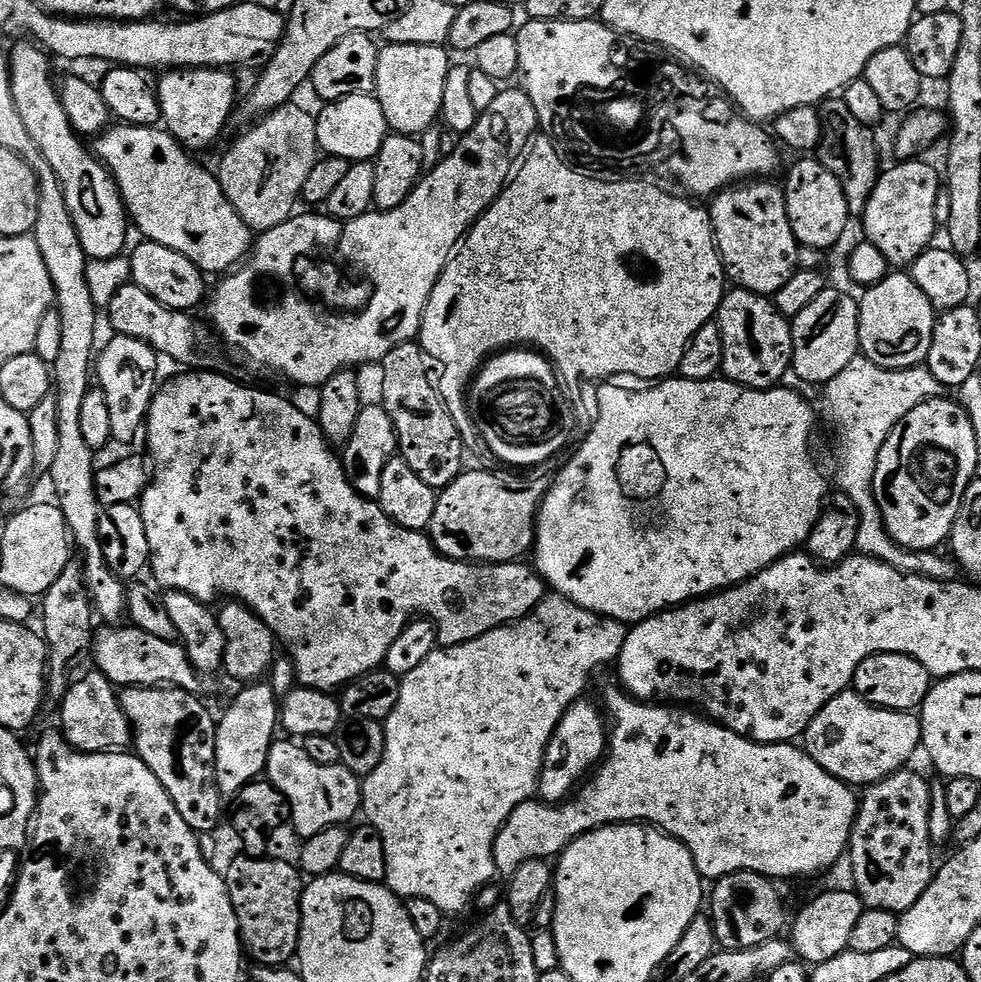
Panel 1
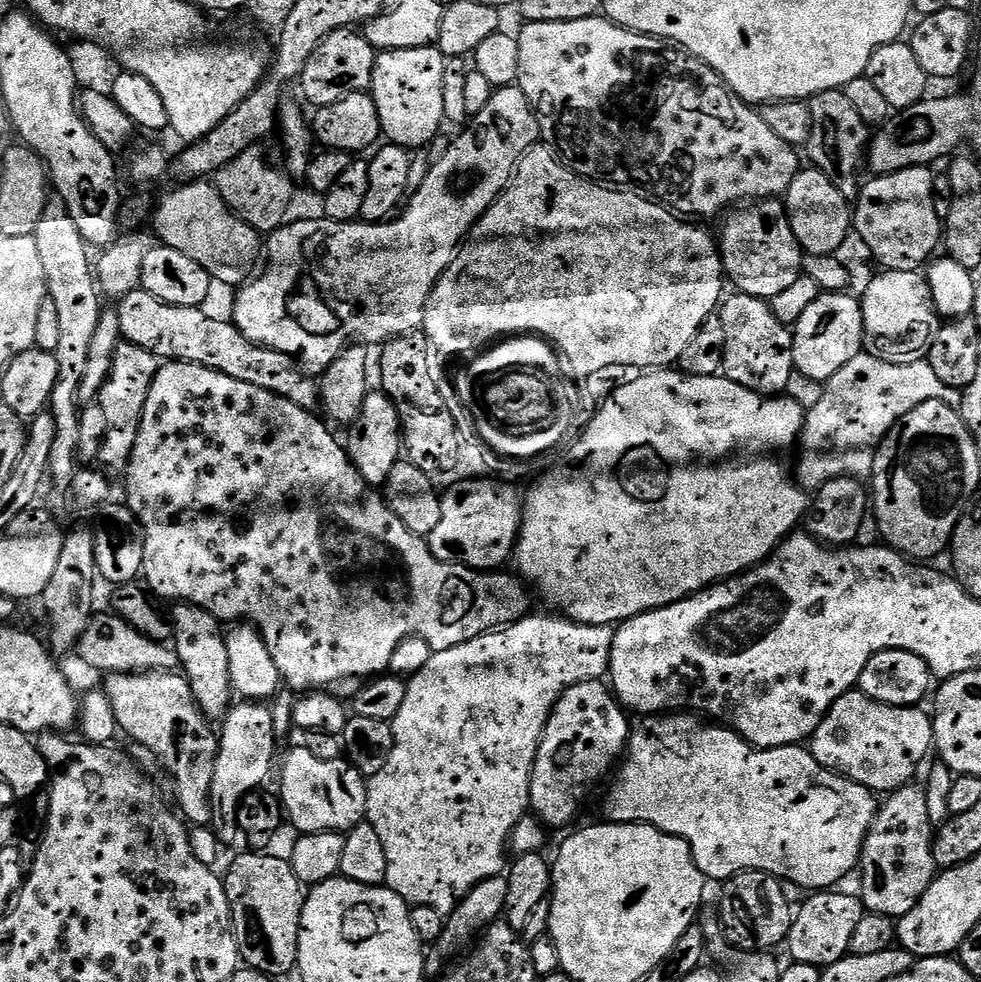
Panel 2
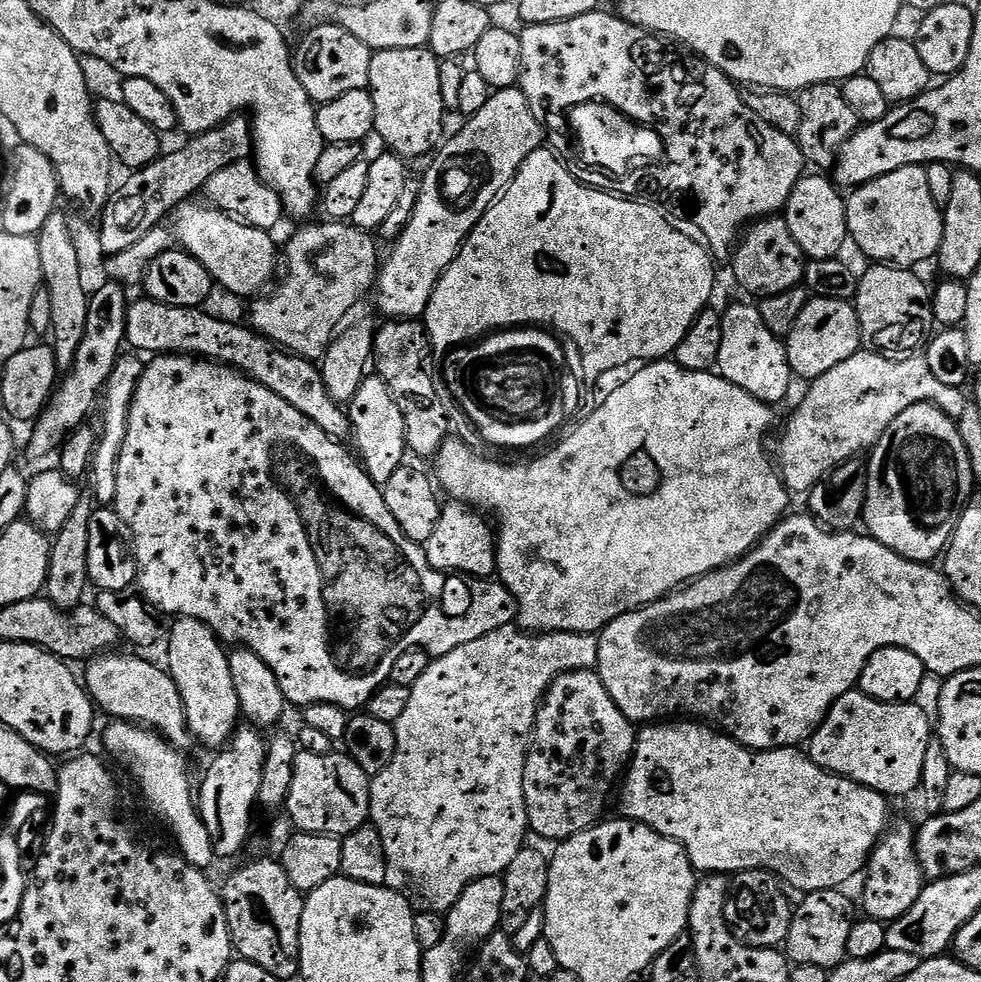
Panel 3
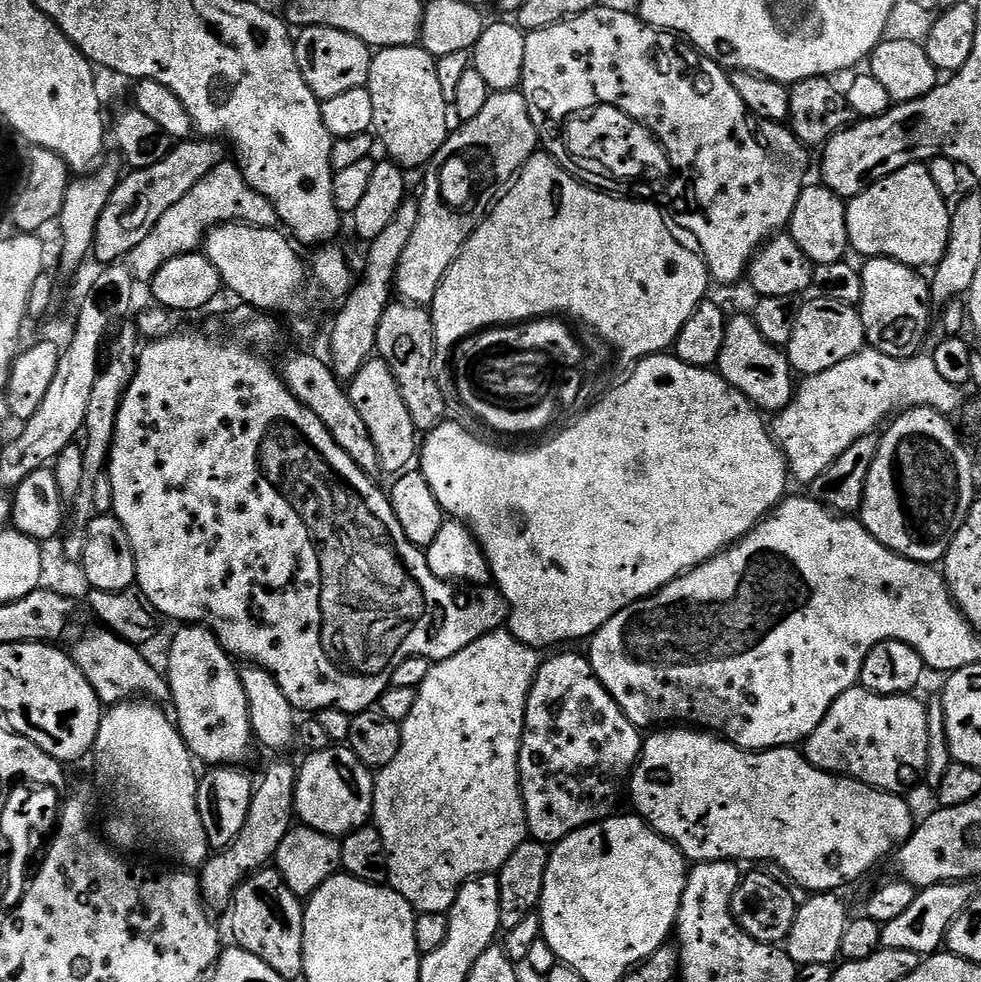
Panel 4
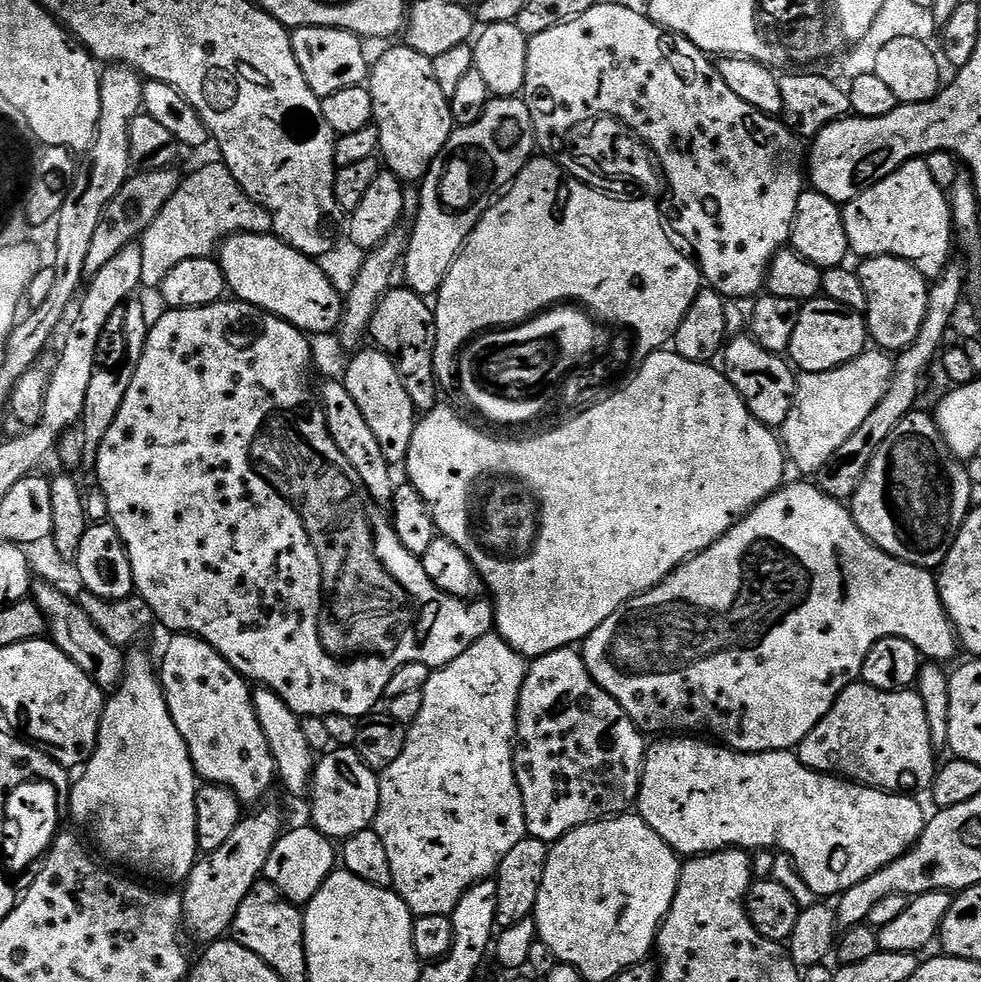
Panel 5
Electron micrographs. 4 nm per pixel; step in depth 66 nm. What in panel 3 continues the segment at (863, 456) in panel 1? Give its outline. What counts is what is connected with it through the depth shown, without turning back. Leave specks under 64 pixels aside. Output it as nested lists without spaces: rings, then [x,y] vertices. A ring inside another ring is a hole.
[[[861,350],[853,354],[850,358],[846,358],[846,362],[838,362],[838,366],[834,366],[834,370],[826,370],[826,374],[822,374],[818,379],[811,381],[807,385],[808,393],[800,400],[800,405],[792,412],[792,417],[788,420],[788,425],[784,428],[784,437],[780,440],[780,464],[778,460],[778,471],[784,481],[785,488],[789,493],[796,494],[796,492],[803,493],[806,488],[807,482],[815,482],[821,480],[821,478],[827,473],[832,471],[833,468],[844,463],[845,460],[850,460],[861,455],[860,448],[865,450],[871,449],[882,438],[882,434],[890,427],[894,422],[894,418],[898,418],[898,414],[902,414],[902,410],[910,410],[910,406],[915,404],[935,404],[937,408],[943,410],[943,412],[951,413],[952,400],[956,400],[962,395],[961,389],[954,386],[946,386],[936,377],[932,371],[930,371],[930,362],[927,355],[924,354],[908,354],[903,358],[893,358],[890,356],[882,356],[879,352],[873,352],[871,350]]]

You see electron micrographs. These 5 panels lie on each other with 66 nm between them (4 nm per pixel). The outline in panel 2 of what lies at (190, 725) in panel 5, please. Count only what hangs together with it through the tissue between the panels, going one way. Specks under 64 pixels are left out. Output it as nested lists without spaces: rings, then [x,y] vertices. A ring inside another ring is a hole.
[[[180,602],[173,608],[176,609],[170,612],[170,623],[179,671],[188,680],[196,705],[204,716],[223,717],[233,703],[234,693],[230,682],[226,636],[221,621],[216,620],[214,614],[193,604]]]

